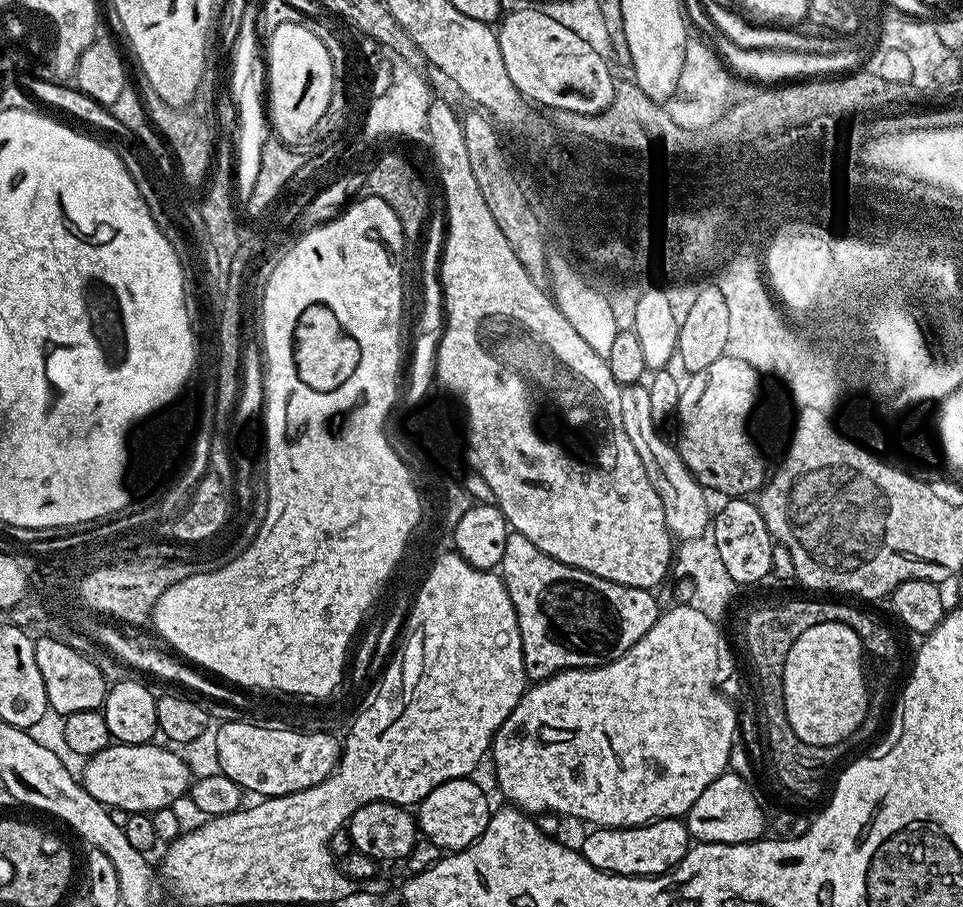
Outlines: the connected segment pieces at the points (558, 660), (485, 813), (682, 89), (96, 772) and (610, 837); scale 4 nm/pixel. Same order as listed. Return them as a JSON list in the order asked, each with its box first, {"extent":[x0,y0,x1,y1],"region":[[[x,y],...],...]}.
[{"extent":[498,531,662,682],"region":[[[509,531],[498,575],[504,581],[518,618],[524,674],[532,682],[550,678],[555,672],[565,672],[571,668],[597,668],[622,658],[622,654],[626,654],[626,650],[630,650],[630,646],[634,646],[634,642],[638,642],[638,638],[642,638],[646,630],[654,626],[662,611],[656,596],[649,589],[610,582],[586,570],[566,566],[538,550],[538,546],[534,546],[534,542],[530,542],[530,538],[521,532]]]},{"extent":[415,778,490,853],"region":[[[465,778],[463,780],[451,780],[442,782],[426,798],[421,800],[418,811],[415,813],[418,832],[432,844],[444,848],[449,853],[461,852],[464,848],[476,843],[488,825],[490,807],[488,808],[489,797],[476,785],[475,779]]]},{"extent":[666,34,738,132],"region":[[[696,34],[689,35],[676,92],[666,104],[668,113],[674,118],[674,122],[678,122],[678,126],[682,126],[682,130],[708,132],[715,129],[717,122],[729,112],[738,99],[736,83],[737,77],[728,71],[711,43],[707,39],[699,40]]]},{"extent":[82,742,194,813],"region":[[[113,742],[109,744],[106,750],[102,750],[96,756],[87,757],[82,775],[84,789],[99,802],[105,806],[121,808],[127,813],[153,813],[160,808],[167,808],[180,795],[189,791],[190,785],[194,779],[193,773],[188,773],[188,764],[180,756],[175,756],[172,752],[167,752],[164,748],[159,748],[156,742],[147,744],[122,744]]]},{"extent":[578,818,690,876],"region":[[[680,818],[654,820],[650,824],[640,824],[636,828],[593,827],[589,832],[592,833],[578,844],[580,855],[586,858],[586,862],[590,862],[590,866],[603,872],[612,872],[615,876],[662,876],[682,862],[682,858],[688,853],[690,847],[687,826]]]}]

